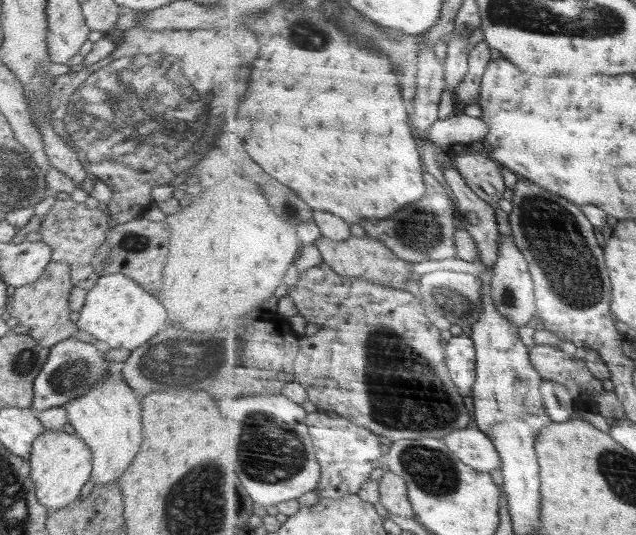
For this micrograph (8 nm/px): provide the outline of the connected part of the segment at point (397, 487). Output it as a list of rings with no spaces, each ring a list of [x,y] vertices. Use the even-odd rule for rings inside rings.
[[[395,472],[384,473],[380,479],[382,503],[389,512],[404,517],[417,519],[418,512],[414,510],[414,504],[410,500],[410,488],[407,480]]]

